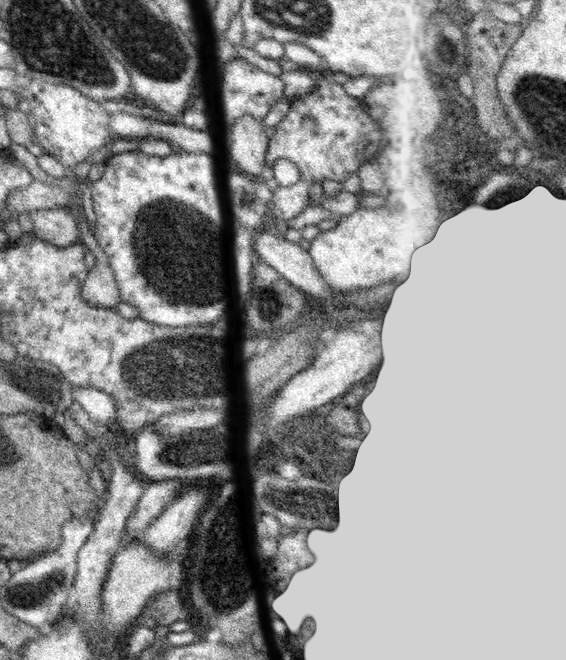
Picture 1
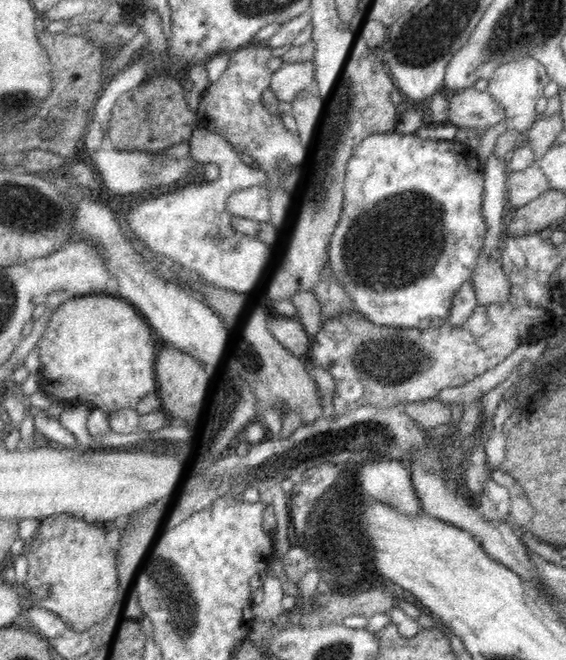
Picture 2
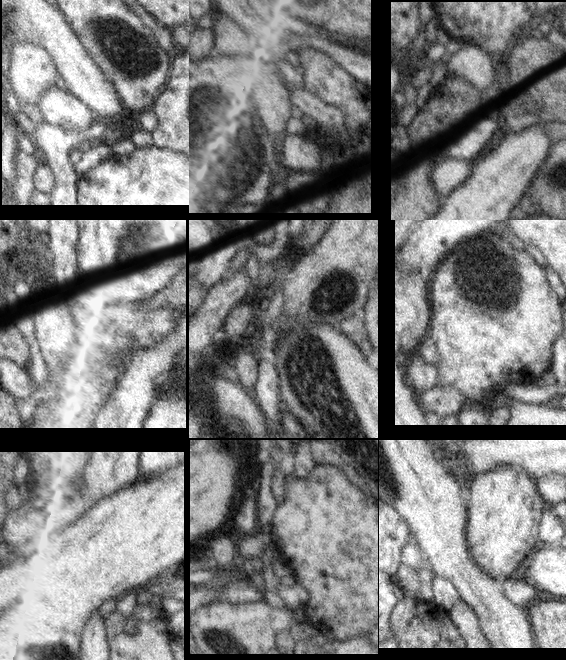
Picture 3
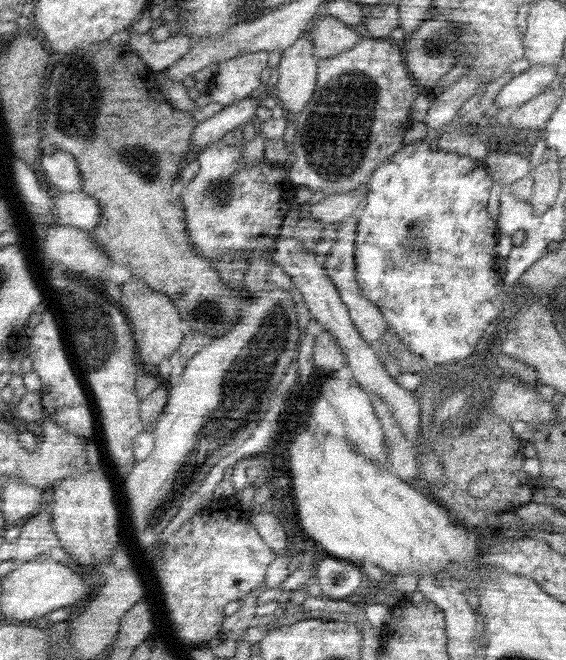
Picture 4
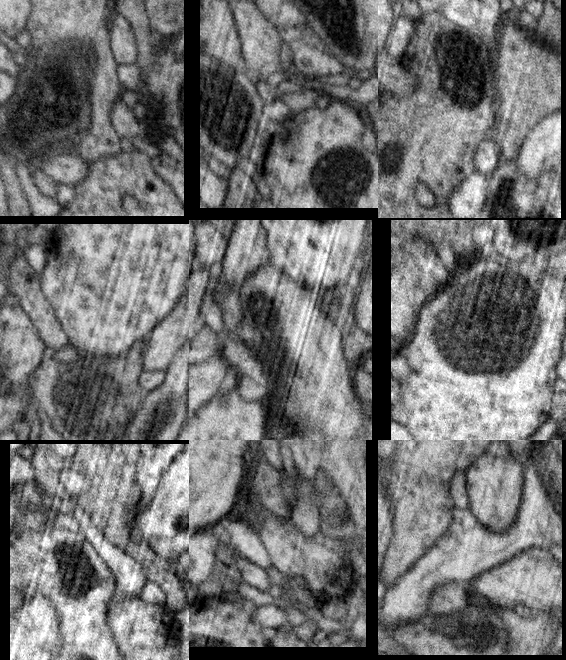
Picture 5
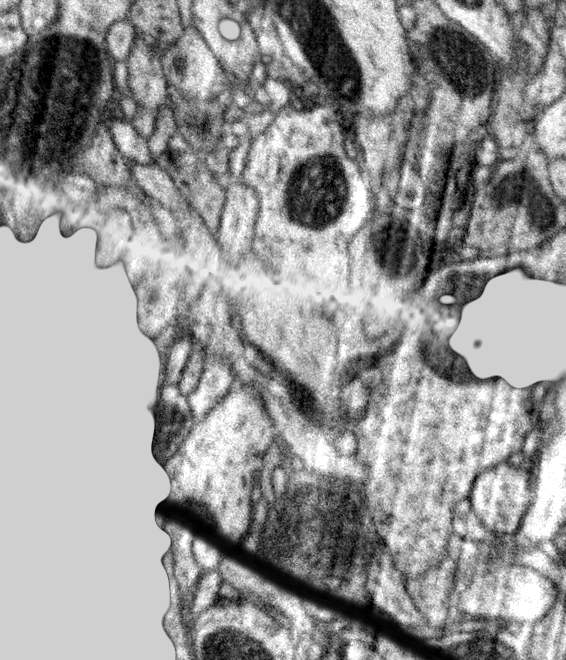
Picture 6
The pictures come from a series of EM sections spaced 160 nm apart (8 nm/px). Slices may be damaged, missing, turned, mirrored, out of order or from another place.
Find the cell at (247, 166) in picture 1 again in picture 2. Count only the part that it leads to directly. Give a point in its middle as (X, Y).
(308, 113)

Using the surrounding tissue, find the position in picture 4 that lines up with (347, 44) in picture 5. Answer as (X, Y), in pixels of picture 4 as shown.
(219, 59)

